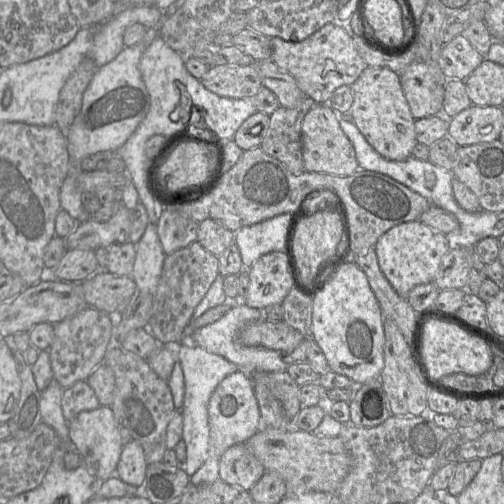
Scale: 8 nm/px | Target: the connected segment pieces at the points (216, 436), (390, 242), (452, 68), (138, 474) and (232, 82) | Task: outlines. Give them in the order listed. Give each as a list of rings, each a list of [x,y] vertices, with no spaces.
[[[239,370],[225,377],[213,392],[208,406],[210,427],[208,456],[190,477],[193,485],[212,483],[219,478],[219,464],[223,453],[231,446],[245,443],[259,431],[260,409],[255,396],[251,374]]]
[[[417,219],[390,228],[378,239],[374,247],[380,269],[395,291],[406,298],[415,286],[433,282],[443,257],[453,245],[455,244],[447,235]]]
[[[462,35],[443,45],[439,65],[445,78],[464,81],[485,59]]]
[[[133,439],[123,446],[117,465],[117,476],[127,484],[140,487],[146,477],[147,465],[142,445]]]
[[[255,62],[244,66],[210,66],[200,81],[211,92],[235,99],[254,97],[263,87]]]

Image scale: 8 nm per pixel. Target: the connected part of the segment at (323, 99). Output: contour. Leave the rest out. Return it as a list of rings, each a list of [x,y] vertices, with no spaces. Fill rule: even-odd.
[[[331,22],[310,35],[303,41],[290,42],[278,37],[271,39],[271,60],[282,70],[289,73],[296,81],[304,96],[312,98],[317,104],[328,104],[333,92],[343,85],[351,86],[368,66],[353,44],[353,37],[343,25]]]

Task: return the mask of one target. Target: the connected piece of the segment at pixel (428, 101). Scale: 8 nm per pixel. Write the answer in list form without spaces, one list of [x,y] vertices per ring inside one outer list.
[[[414,61],[400,75],[400,82],[415,120],[442,114],[445,84],[437,82],[428,65]]]

